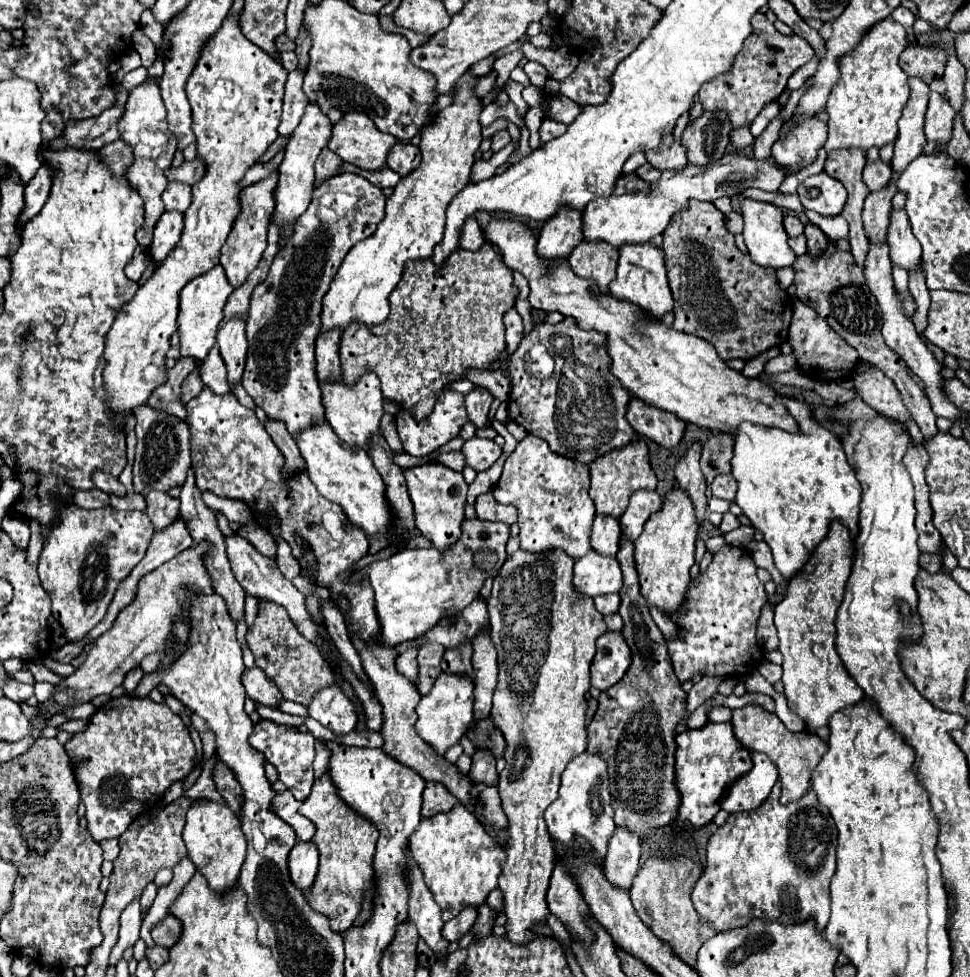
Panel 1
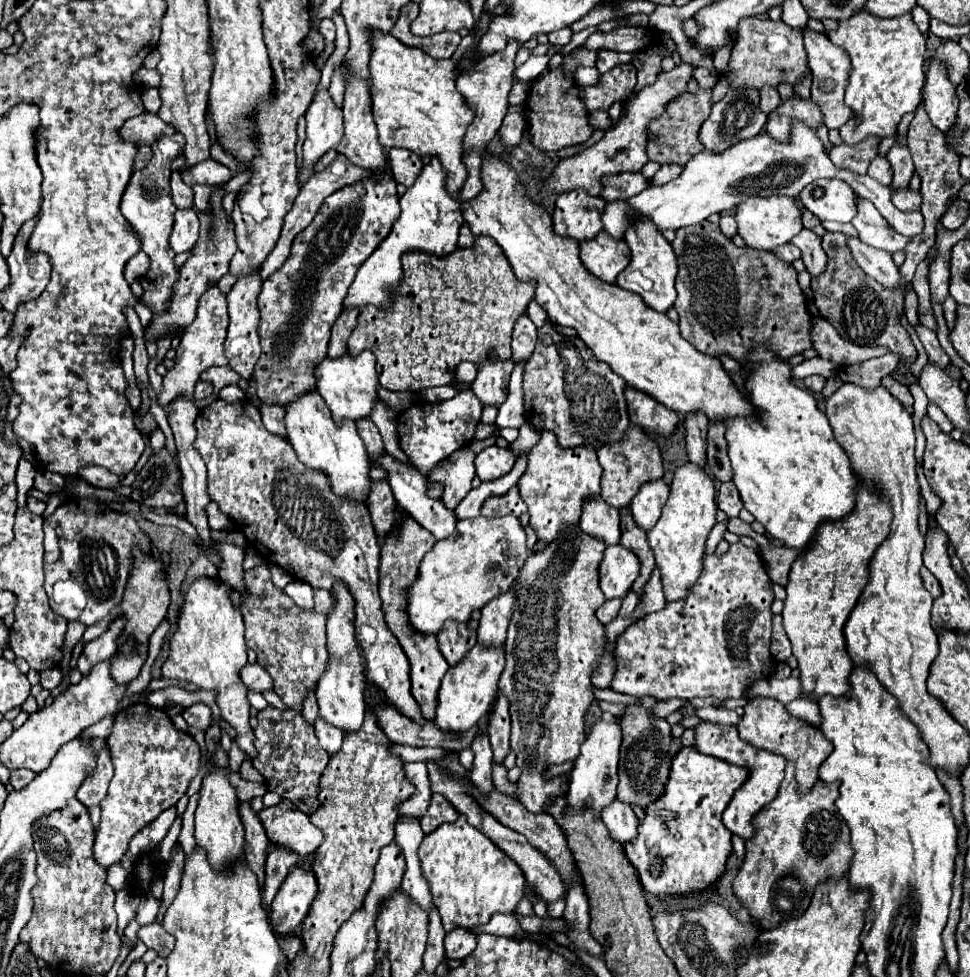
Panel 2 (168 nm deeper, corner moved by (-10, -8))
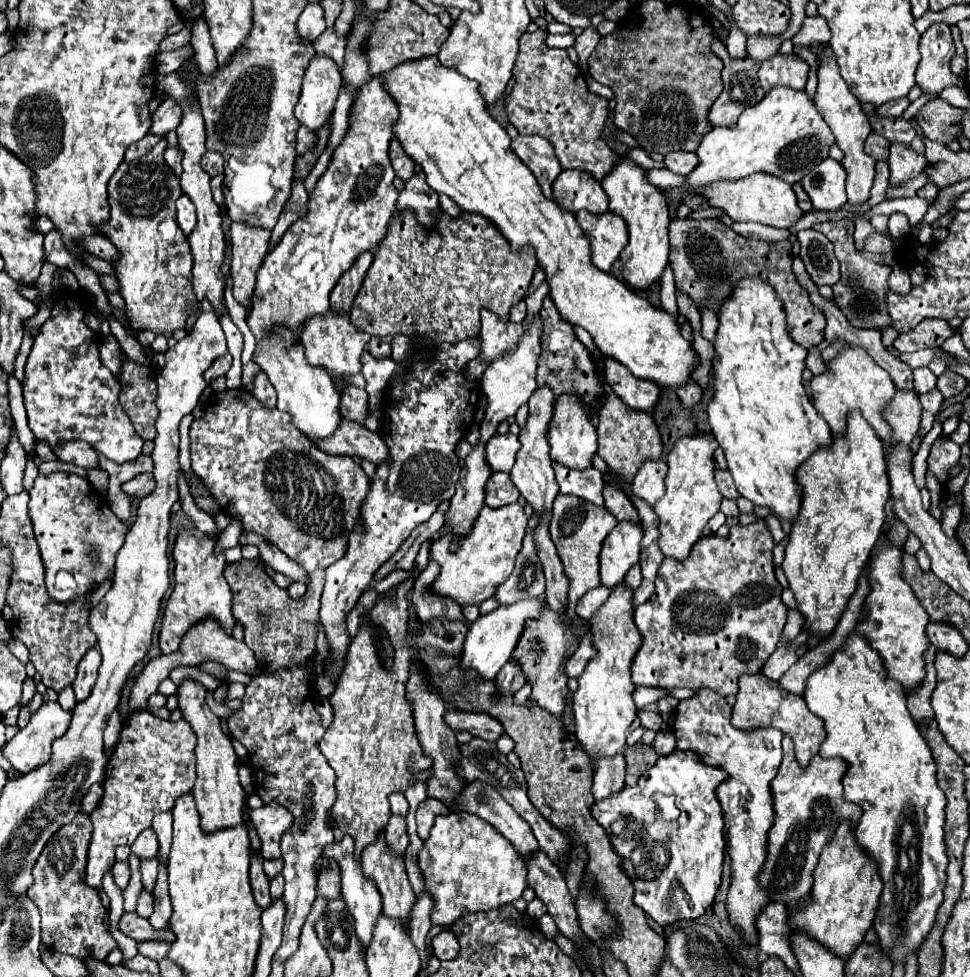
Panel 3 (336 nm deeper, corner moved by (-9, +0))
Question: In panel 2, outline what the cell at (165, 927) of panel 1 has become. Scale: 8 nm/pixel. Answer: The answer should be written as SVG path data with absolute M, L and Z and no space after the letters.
M147 924L137 930L137 938L147 946L153 948L161 958L167 958L175 946L175 938L165 932L161 924Z

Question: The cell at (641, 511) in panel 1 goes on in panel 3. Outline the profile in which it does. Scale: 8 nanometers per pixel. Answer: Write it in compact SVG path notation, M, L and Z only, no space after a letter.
M664 460L644 462L636 478L632 480L632 494L636 498L646 500L650 506L654 506L666 492L666 484L664 484L666 472L668 472L668 466Z

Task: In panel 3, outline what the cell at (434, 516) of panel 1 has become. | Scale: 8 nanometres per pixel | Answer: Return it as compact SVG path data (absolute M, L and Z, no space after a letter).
M344 420L340 428L336 430L336 436L332 440L324 440L324 444L318 444L324 452L332 454L346 454L346 456L358 456L362 460L370 460L374 464L386 464L390 460L388 446L384 444L382 436L378 432L368 430L362 424Z

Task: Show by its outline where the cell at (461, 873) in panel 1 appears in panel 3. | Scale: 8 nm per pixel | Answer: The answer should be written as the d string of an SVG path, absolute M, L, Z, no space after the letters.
M452 812L448 816L436 816L430 836L424 842L422 850L418 852L418 864L426 878L426 890L432 896L432 924L446 926L458 920L464 912L476 912L476 910L488 912L500 908L504 904L522 898L522 892L528 886L526 862L522 860L522 856L518 856L516 848L512 848L512 842L504 838L500 832L496 832L492 824L468 812Z

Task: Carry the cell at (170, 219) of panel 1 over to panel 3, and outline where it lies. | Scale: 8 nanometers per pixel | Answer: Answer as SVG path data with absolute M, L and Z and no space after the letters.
M182 194L178 198L176 208L178 208L178 226L182 228L182 232L186 236L190 236L192 228L196 226L196 208L194 208L194 204L190 202L190 198L186 194Z

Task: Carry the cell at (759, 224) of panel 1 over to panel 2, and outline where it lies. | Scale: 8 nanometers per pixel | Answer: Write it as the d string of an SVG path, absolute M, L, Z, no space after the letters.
M769 196L769 198L747 198L745 202L737 204L735 220L739 226L739 236L745 240L747 246L757 250L773 250L785 242L789 242L797 232L803 230L801 224L801 210L795 204L795 198L789 196Z

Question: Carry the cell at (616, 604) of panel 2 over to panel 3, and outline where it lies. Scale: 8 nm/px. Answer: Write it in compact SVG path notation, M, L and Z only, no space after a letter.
M598 586L598 588L594 588L592 592L586 592L586 596L582 596L580 604L576 606L578 616L584 618L586 622L592 620L592 616L596 614L596 610L608 600L610 592L612 592L612 590L610 590L610 588L604 588L604 586Z

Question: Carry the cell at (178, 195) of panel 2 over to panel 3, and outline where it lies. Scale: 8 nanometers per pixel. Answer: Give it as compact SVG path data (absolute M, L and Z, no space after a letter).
M166 148L164 158L166 158L166 164L174 170L174 174L180 176L180 174L182 174L182 166L180 166L180 160L182 160L180 148Z

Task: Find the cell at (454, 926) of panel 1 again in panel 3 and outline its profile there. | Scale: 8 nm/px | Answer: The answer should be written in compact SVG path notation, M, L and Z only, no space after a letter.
M444 930L434 938L432 948L434 948L434 956L438 956L440 960L454 960L460 952L460 942L452 930Z

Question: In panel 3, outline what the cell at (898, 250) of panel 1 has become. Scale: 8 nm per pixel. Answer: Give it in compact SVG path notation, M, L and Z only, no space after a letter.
M904 144L890 146L890 188L900 188L908 180L916 178L924 170L924 156L912 152L912 148L904 148Z

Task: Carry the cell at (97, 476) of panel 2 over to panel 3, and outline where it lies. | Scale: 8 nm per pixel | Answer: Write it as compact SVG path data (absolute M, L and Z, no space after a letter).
M60 444L60 448L54 448L54 454L62 460L62 462L70 462L76 464L80 468L92 470L92 468L100 468L98 464L98 454L88 446L88 444Z

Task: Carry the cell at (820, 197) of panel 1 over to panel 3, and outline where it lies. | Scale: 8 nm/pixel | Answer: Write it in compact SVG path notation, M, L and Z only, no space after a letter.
M826 158L802 178L802 186L818 210L840 210L846 198L846 172L840 162Z

